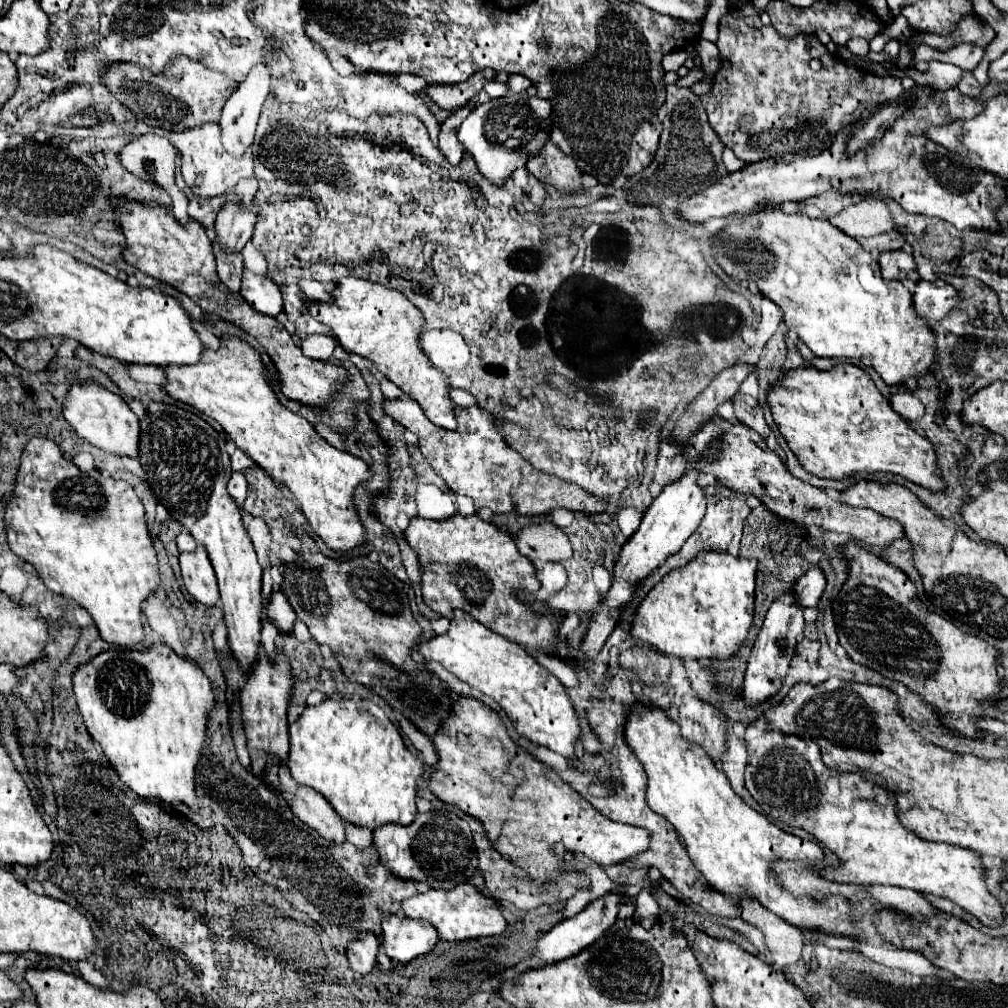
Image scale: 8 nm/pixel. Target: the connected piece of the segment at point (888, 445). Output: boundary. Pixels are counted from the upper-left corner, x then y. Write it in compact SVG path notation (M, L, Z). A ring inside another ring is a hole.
M850 363L832 367L830 371L818 371L814 367L800 367L788 371L770 391L768 403L784 439L788 441L794 455L800 459L806 471L824 479L842 479L854 473L894 473L930 491L946 489L940 475L934 445L918 435L908 421L904 421L890 405L890 401L878 391L870 375Z

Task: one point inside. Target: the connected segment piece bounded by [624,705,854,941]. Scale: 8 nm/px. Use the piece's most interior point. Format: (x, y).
(732, 845)

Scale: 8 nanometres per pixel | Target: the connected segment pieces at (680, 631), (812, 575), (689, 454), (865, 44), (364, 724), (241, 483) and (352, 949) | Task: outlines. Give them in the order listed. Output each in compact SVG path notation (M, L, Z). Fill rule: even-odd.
M702 551L698 559L690 561L686 567L670 571L670 575L652 587L652 591L640 603L636 617L632 619L632 635L658 647L662 653L680 659L730 659L742 647L752 627L756 573L756 559L732 557L726 551Z
M818 565L810 567L794 583L794 593L798 595L798 599L802 599L802 607L816 607L820 603L824 589L826 589L826 575Z
M710 421L708 427L702 427L702 433L698 431L698 435L690 439L690 447L686 449L686 459L688 459L688 465L698 467L702 473L716 475L716 479L726 487L738 493L756 495L770 513L790 523L796 523L802 527L816 525L826 531L842 533L842 535L848 535L854 543L860 543L864 547L890 547L896 539L904 539L904 529L898 521L886 519L870 509L856 509L856 507L844 505L828 497L824 489L812 487L810 483L794 477L786 469L784 461L772 449L768 449L766 441L744 423L732 425L728 421L722 421L720 425L716 425ZM720 435L722 435L722 455L714 463L702 461L702 455L706 453L710 439L720 439Z
M853 37L847 43L847 48L859 57L865 57L869 51L869 41L860 37Z
M326 699L316 707L306 707L296 723L290 725L288 769L296 783L322 793L334 811L352 825L368 829L376 829L386 823L408 825L418 813L416 787L422 779L424 763L406 749L398 727L370 699Z
M234 473L228 481L228 493L232 495L232 499L240 505L244 505L246 501L246 493L248 493L248 483L246 483L246 477L244 473Z
M364 931L360 937L348 941L348 947L346 947L350 967L358 973L368 973L376 965L378 951L380 951L380 943L376 935L370 931Z

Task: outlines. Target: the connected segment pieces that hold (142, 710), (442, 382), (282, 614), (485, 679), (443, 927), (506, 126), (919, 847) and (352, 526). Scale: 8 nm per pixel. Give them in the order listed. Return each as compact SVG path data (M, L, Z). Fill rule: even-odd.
M154 645L148 651L106 651L78 667L74 677L74 695L80 715L92 739L102 747L110 767L114 767L120 781L134 793L146 799L160 799L166 805L186 805L198 811L200 799L196 795L196 767L206 747L208 717L216 705L214 689L202 669L190 659L178 657L168 645Z
M346 277L336 285L336 299L332 305L310 303L310 313L334 331L338 343L348 351L370 359L380 373L396 383L406 395L416 399L426 411L426 417L444 429L456 429L454 403L450 399L448 377L436 369L420 345L420 333L426 325L422 311L408 301L400 291L376 285L358 277Z
M272 591L268 599L268 619L274 623L282 633L290 633L296 621L296 613L286 601L286 595L282 591Z
M458 609L454 611L450 631L436 635L426 643L420 643L418 653L426 661L440 663L458 679L474 689L480 689L484 695L490 695L496 703L500 703L520 735L526 735L538 745L550 747L566 759L576 759L576 743L582 737L582 727L576 717L572 699L568 697L558 677L542 667L516 641L494 633L476 621L470 613Z
M460 883L454 889L430 889L426 893L418 893L402 901L402 911L408 919L426 919L430 921L438 937L444 941L464 941L464 939L480 939L480 937L494 937L506 931L506 919L498 909L498 901L478 887L470 883Z
M510 93L500 99L480 103L464 119L458 129L458 141L462 147L474 155L474 161L492 183L500 185L508 179L518 167L526 165L526 157L536 155L548 135L550 135L550 103L540 97L528 97L526 93Z
M758 717L746 727L744 733L746 747L748 747L748 767L746 767L746 789L750 795L762 805L764 813L770 819L780 817L790 827L800 827L808 833L812 833L824 847L834 851L842 865L840 867L826 867L826 877L832 881L842 883L860 883L860 885L894 885L894 887L906 887L920 893L930 893L936 897L946 897L972 913L978 921L982 921L986 927L1002 927L1004 923L1004 907L1002 903L988 891L986 887L986 875L984 875L984 863L982 855L958 847L952 843L940 843L940 841L926 841L906 829L902 821L898 819L898 803L894 791L888 791L886 787L880 787L868 779L864 779L858 773L842 773L836 769L830 769L822 763L822 753L816 741L812 739L800 739L798 735L782 735L780 731L770 731L764 717ZM830 777L838 777L838 789L828 789Z
M222 337L220 351L206 349L202 363L190 365L190 367L174 365L174 367L164 367L164 369L168 373L168 383L164 385L164 389L174 399L188 403L188 405L196 407L198 411L202 411L204 415L218 421L224 427L224 431L228 433L228 437L242 451L246 451L248 457L254 463L258 463L266 475L270 475L274 481L286 485L298 499L302 513L306 515L312 529L324 539L324 543L332 551L350 553L352 549L366 543L366 529L360 523L360 517L358 517L358 511L354 505L354 493L356 493L356 487L370 481L374 473L362 459L332 447L326 439L322 439L316 433L316 429L304 417L292 413L278 401L276 393L272 391L270 379L266 377L266 367L262 363L262 357L246 341L242 341L238 337Z

